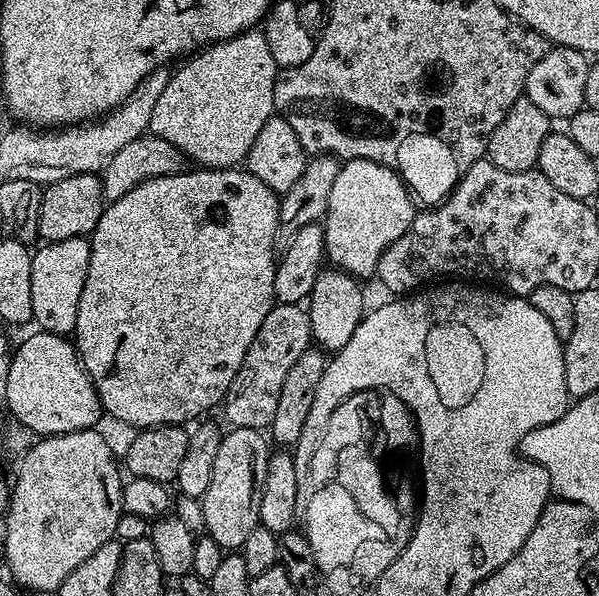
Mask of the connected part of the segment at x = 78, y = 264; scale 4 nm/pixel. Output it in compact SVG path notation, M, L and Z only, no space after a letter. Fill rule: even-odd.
M86 238L44 242L40 251L36 250L31 257L33 269L33 320L42 330L54 335L70 336L77 325L77 305L81 305L81 289L85 289L85 277L89 273L91 245Z

